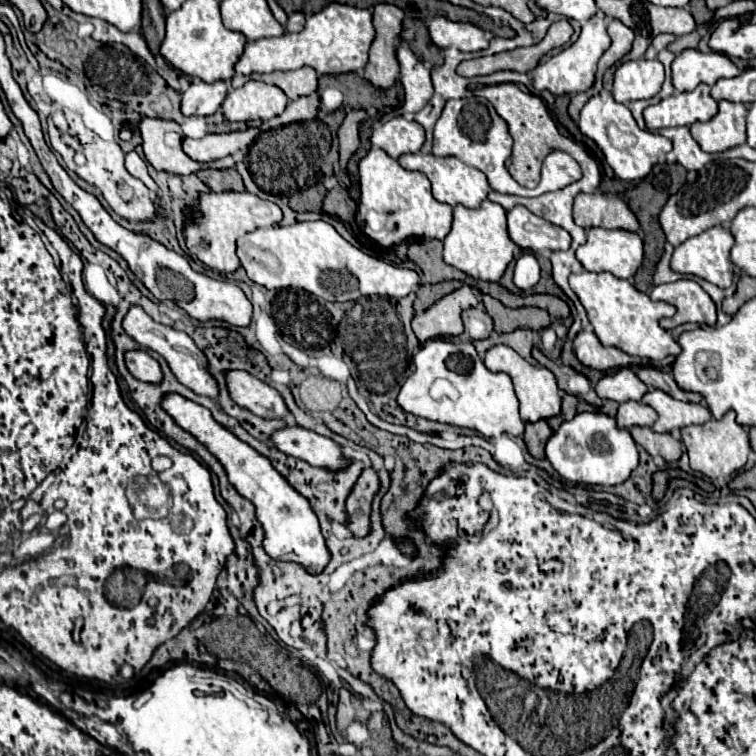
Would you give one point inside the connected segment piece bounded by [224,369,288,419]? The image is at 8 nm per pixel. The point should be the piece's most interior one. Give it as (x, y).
(247, 391)

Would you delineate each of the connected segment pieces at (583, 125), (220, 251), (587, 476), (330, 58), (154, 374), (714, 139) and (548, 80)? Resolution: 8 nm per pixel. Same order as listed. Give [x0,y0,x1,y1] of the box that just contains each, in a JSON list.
[[578,95,672,181],[184,191,282,273],[546,411,638,487],[234,3,374,73],[124,349,162,383],[690,101,746,153],[532,17,610,95]]

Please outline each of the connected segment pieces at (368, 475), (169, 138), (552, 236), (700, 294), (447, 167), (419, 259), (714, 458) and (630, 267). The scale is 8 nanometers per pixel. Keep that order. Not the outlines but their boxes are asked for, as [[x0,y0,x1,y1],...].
[[346,467,380,537],[140,117,234,175],[508,205,572,253],[650,279,716,327],[398,153,490,209],[408,239,468,283],[682,411,750,479],[576,227,642,279]]

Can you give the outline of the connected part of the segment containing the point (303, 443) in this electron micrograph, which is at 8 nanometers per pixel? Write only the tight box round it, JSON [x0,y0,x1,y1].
[270,425,346,471]

